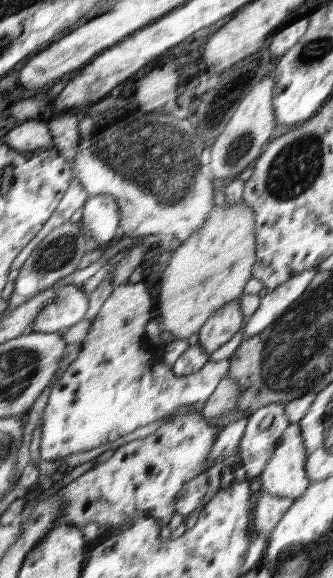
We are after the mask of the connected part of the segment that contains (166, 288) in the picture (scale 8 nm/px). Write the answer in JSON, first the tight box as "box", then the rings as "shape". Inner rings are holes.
{"box":[158,198,256,340],"shape":[[[243,198],[239,203],[226,201],[224,205],[217,205],[209,213],[208,221],[178,246],[163,273],[158,304],[163,320],[161,327],[172,332],[172,336],[179,340],[187,340],[192,334],[198,334],[212,314],[245,290],[245,284],[251,278],[251,268],[256,264],[256,245],[255,210],[247,206]]]}

